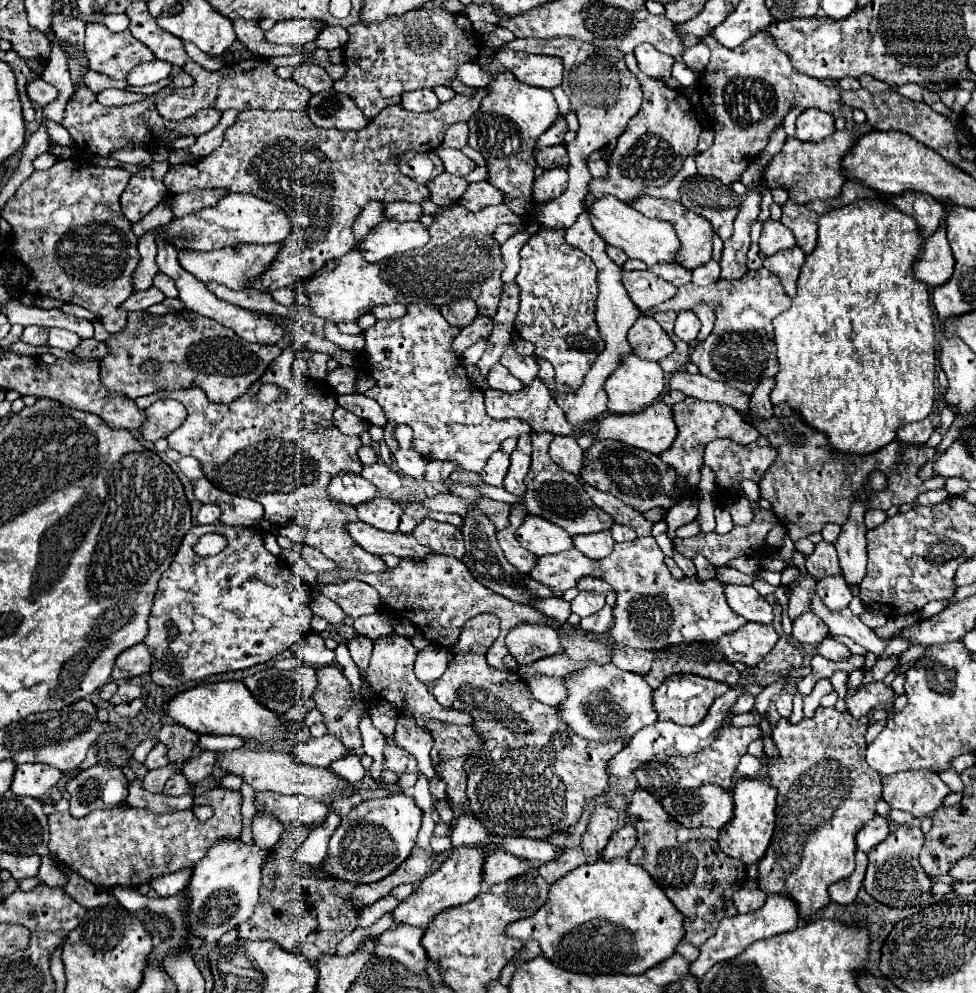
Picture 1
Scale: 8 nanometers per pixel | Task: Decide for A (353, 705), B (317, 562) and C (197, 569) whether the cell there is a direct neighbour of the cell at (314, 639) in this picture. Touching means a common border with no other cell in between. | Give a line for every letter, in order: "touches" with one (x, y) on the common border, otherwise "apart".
A: touches (325, 664)
B: apart
C: touches (305, 636)

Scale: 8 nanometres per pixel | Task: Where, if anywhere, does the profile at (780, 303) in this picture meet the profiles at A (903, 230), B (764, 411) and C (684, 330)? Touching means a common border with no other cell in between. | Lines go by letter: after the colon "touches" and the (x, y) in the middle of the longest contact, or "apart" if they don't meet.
A: touches (773, 335)
B: touches (759, 382)
C: touches (685, 311)

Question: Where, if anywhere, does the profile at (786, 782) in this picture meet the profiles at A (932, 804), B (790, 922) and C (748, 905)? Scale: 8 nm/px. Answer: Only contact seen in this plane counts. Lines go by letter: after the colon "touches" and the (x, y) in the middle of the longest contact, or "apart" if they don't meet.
A: touches (882, 787)
B: touches (790, 900)
C: touches (759, 888)

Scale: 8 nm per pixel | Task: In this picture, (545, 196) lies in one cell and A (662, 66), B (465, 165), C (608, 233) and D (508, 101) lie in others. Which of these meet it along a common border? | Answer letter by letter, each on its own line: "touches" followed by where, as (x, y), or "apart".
A: apart
B: apart
C: apart
D: touches (531, 193)

